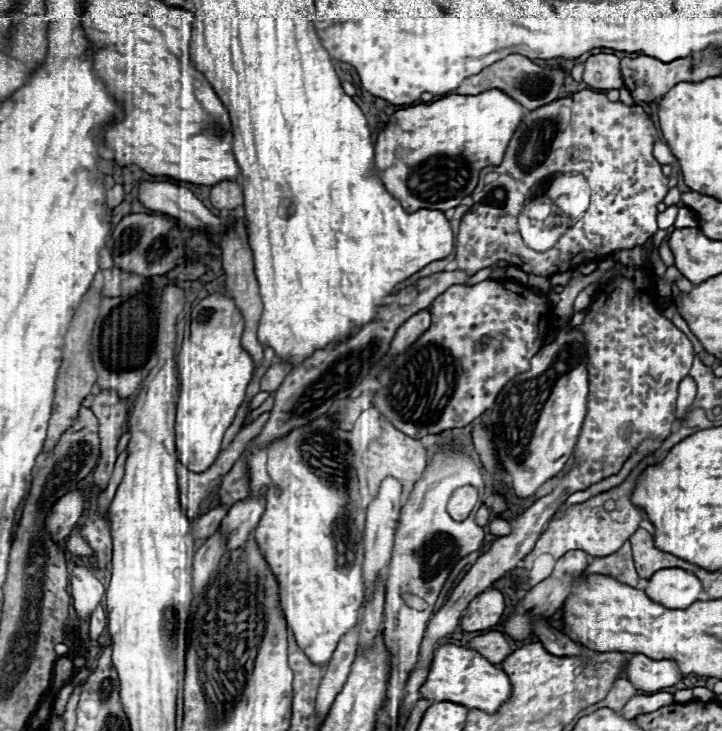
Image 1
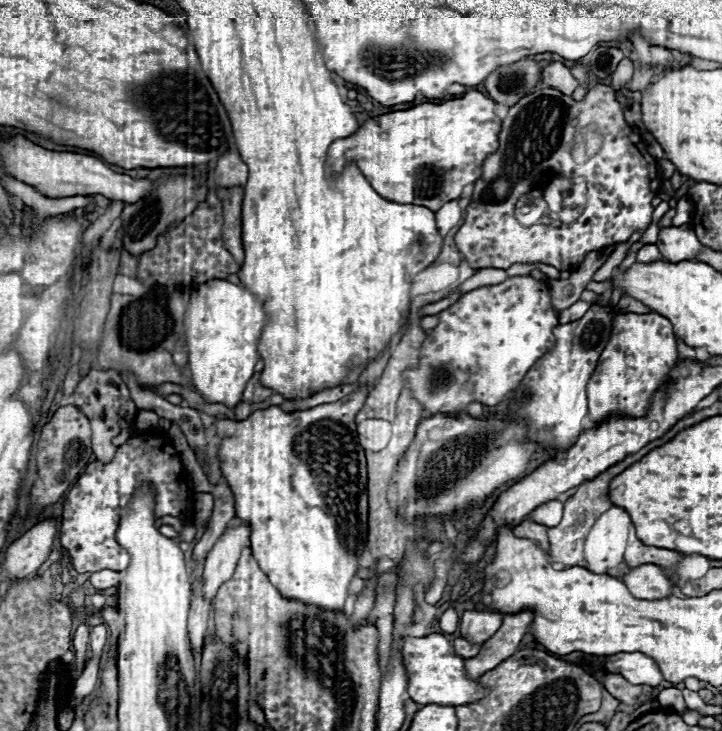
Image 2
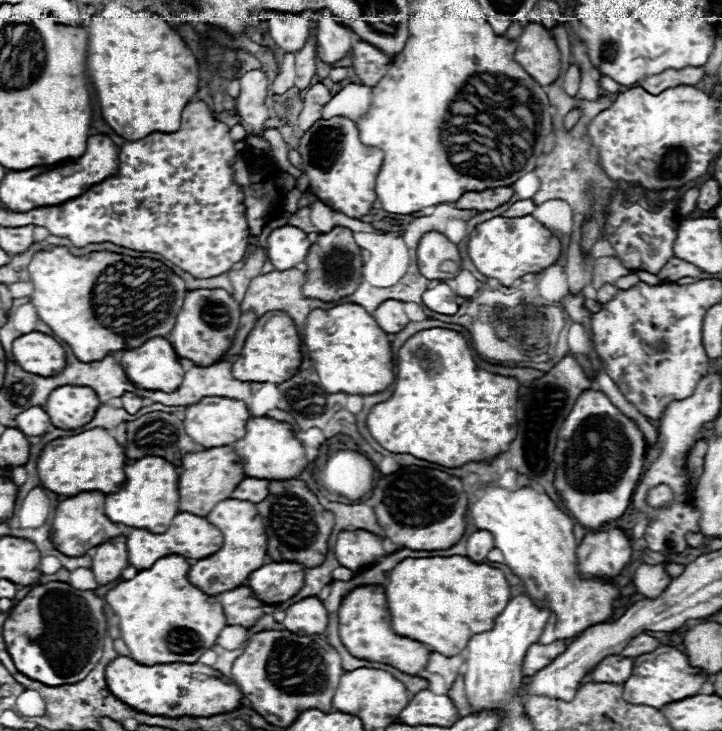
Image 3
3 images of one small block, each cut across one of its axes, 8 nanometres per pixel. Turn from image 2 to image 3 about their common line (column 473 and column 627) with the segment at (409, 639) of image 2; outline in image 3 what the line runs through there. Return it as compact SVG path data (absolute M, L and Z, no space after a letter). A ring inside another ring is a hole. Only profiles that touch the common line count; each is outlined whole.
M658 646L654 652L642 654L634 660L632 676L624 682L622 698L630 704L644 704L660 710L664 704L676 702L680 698L688 698L700 690L700 686L706 682L706 674L692 668L688 664L686 654L676 650L674 646Z

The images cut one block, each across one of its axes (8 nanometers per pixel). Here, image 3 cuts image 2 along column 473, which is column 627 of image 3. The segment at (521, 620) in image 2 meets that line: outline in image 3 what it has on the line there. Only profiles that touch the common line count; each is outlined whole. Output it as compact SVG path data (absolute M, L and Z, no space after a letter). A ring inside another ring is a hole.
M608 656L604 658L592 672L594 682L612 682L612 684L622 684L628 680L632 672L634 660L632 658L622 658L622 656Z

